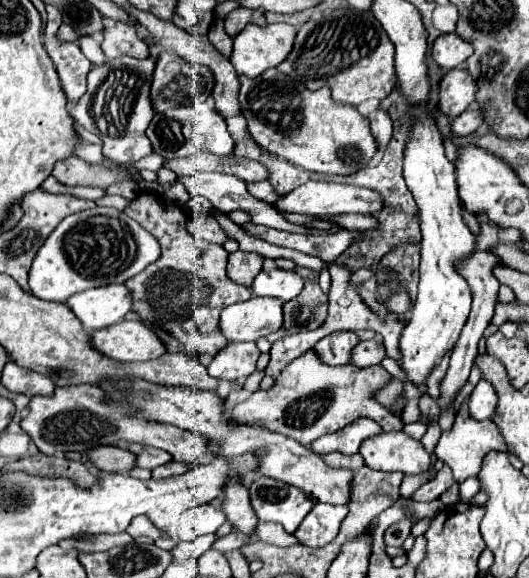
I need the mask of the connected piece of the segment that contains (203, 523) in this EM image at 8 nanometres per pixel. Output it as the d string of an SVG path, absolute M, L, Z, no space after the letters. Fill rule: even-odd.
M199 505L189 513L185 527L175 527L181 541L193 541L199 535L215 533L225 523L225 513L213 505Z

